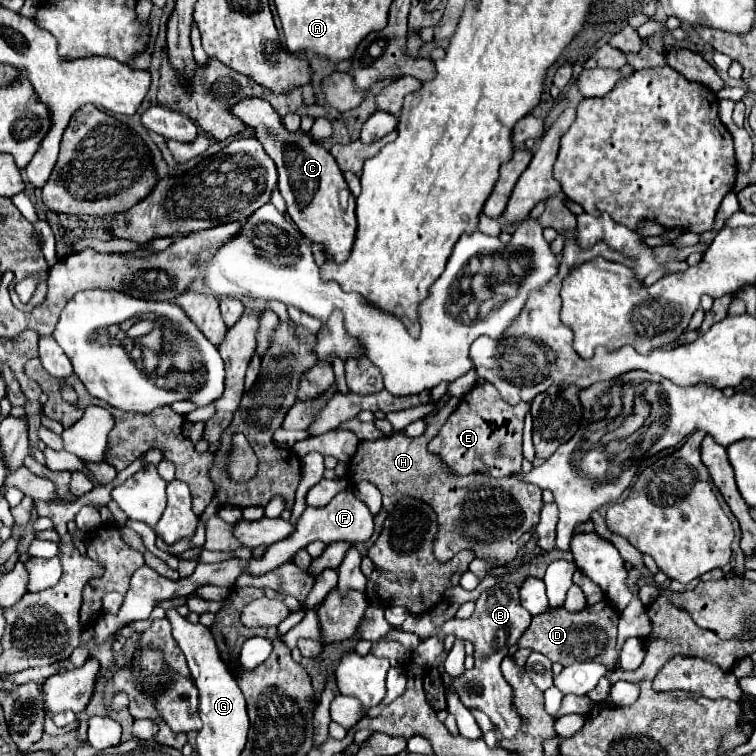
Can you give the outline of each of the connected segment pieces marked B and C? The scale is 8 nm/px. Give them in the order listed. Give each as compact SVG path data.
M496 583L490 589L484 589L476 601L476 609L474 613L467 619L452 618L442 625L434 625L430 615L422 613L422 615L408 615L408 619L402 623L404 631L414 631L421 639L432 636L458 635L462 639L474 641L474 649L476 649L476 663L474 669L464 671L460 677L450 679L450 691L458 693L460 701L468 707L468 709L480 709L484 711L492 723L502 731L504 737L512 737L518 733L520 729L520 719L516 715L516 711L512 711L512 689L510 685L504 681L502 673L500 673L500 663L502 659L510 653L510 647L516 645L516 641L524 635L524 631L528 629L532 615L520 605L520 595L518 595L518 587L514 583Z
M244 99L232 107L232 113L240 117L248 127L256 131L258 141L264 145L266 153L274 159L278 167L278 189L286 201L286 211L296 223L296 227L312 241L324 247L326 257L336 263L344 263L352 251L356 235L356 213L354 197L350 195L348 207L340 207L340 191L348 189L342 171L338 169L334 157L320 145L316 145L306 133L288 133L278 117L278 113L262 99Z

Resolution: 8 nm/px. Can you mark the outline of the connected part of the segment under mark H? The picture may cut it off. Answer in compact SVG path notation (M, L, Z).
M452 397L436 415L428 417L428 429L420 437L396 433L380 441L360 441L358 451L348 465L348 479L352 483L366 479L376 485L382 493L386 511L390 511L402 495L412 495L430 503L438 515L438 535L434 539L434 557L438 561L448 561L458 551L472 549L478 557L494 557L500 563L508 563L520 551L518 539L532 531L540 521L542 489L516 477L496 479L484 473L456 475L454 471L448 471L448 465L444 465L438 455L432 455L426 445L446 423L456 405L458 399Z

